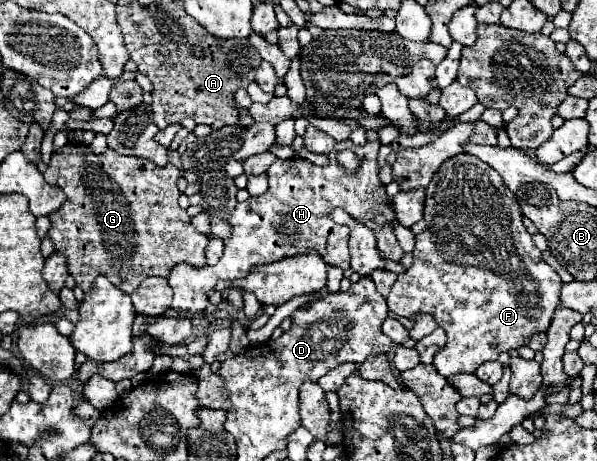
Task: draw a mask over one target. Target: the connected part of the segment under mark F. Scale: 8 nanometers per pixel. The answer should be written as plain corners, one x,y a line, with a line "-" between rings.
460,153
460,157
450,157
450,161
446,161
444,165
440,165
438,173
434,173
430,185
426,187
426,201
432,201
432,225
426,227
420,235
416,235
416,249
414,249
414,265
398,275
394,287
390,289
390,295
388,295
388,307
400,315
400,317
406,317
410,321
414,321
418,315
422,313
428,313
434,317
434,321
446,331
446,345
444,349
440,349
434,357
434,367
438,369
440,375
444,377
450,377
454,373
474,373
482,363
486,361
496,361
500,353
504,351
510,351
510,349
520,349
526,345
526,341
538,333
546,333
546,329
550,327
550,321
552,321
552,313
556,309
556,305
560,303
560,289
562,289
562,281
558,277
558,273
546,265
542,261
542,253
540,249
534,245
530,233
526,231
524,223
522,223
522,209
514,197
514,193
510,193
510,189
506,189
502,177
486,163
478,161
474,155
468,155
468,153

